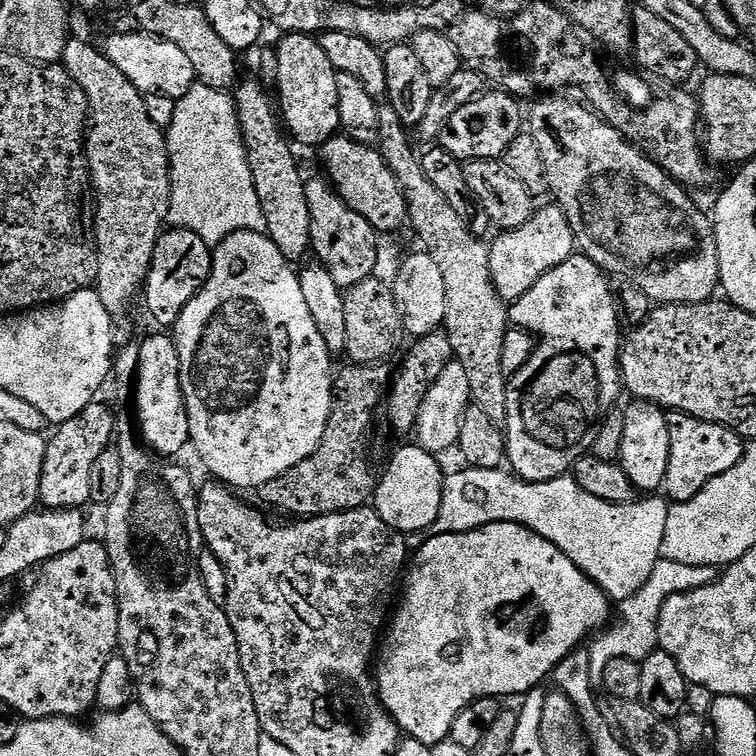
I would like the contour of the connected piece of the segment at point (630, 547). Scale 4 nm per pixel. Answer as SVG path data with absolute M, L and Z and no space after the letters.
M461 467L461 472L450 471L444 477L441 494L441 509L431 531L437 536L451 532L473 532L487 524L510 522L520 524L532 532L537 532L560 550L576 566L599 585L609 599L620 603L633 597L646 584L653 574L654 566L662 558L662 540L666 534L666 521L669 518L670 504L662 496L648 496L635 504L614 504L596 498L577 483L573 475L560 476L550 481L526 481L504 468Z

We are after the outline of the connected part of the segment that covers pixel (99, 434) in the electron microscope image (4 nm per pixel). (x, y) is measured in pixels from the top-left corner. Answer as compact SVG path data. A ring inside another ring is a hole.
M100 403L88 404L86 410L82 410L74 418L64 421L55 429L56 433L50 436L46 450L46 462L42 466L42 482L40 483L39 503L44 508L79 508L84 510L87 509L87 504L93 503L92 475L95 463L98 462L98 458L102 458L102 454L110 447L117 435L115 414L106 405Z

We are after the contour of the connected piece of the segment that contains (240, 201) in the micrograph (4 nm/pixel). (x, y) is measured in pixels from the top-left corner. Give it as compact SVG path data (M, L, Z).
M196 83L186 95L177 99L174 118L166 130L169 168L171 170L171 202L167 223L175 228L188 228L198 233L210 246L242 230L265 231L265 214L254 186L248 162L235 99L221 89Z

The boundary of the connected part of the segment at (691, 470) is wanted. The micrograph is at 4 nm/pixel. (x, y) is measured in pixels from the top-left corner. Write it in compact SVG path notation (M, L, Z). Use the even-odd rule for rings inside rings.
M680 418L670 427L670 458L664 479L663 495L672 504L690 502L718 474L722 474L744 456L745 437L727 424L712 424L708 420Z

